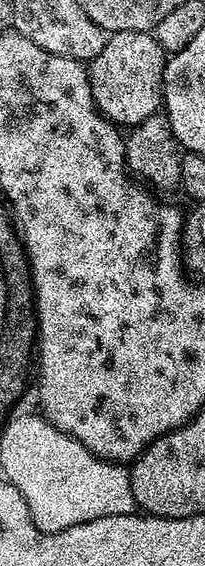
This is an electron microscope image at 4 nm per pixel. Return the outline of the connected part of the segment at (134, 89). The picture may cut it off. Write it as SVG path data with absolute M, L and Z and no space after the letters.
M114 31L106 38L103 53L88 64L91 93L98 111L118 128L132 129L158 114L163 107L167 54L153 33Z

